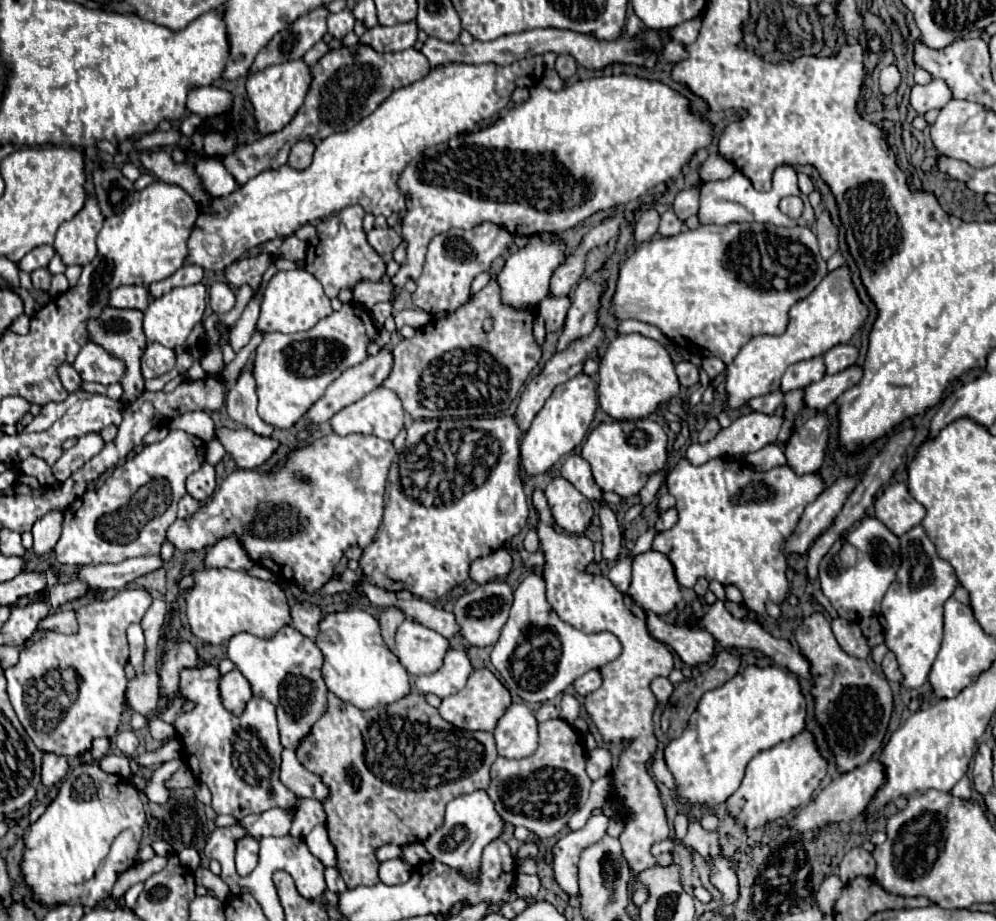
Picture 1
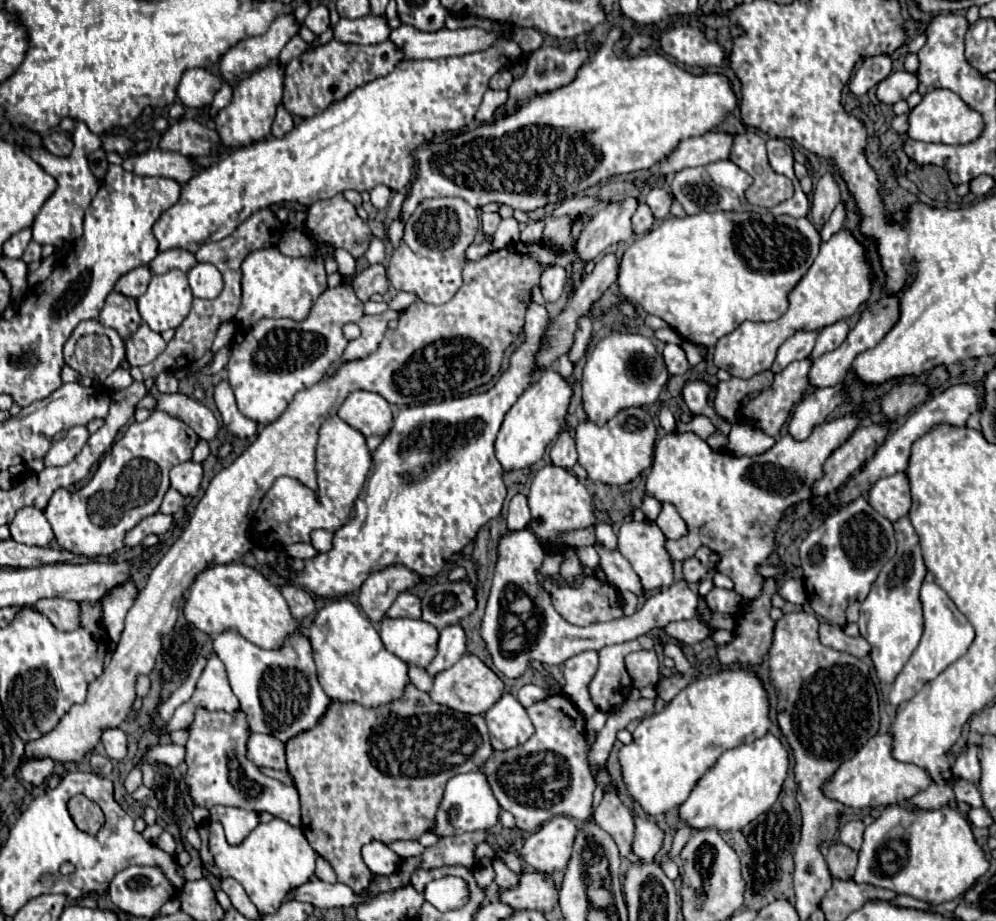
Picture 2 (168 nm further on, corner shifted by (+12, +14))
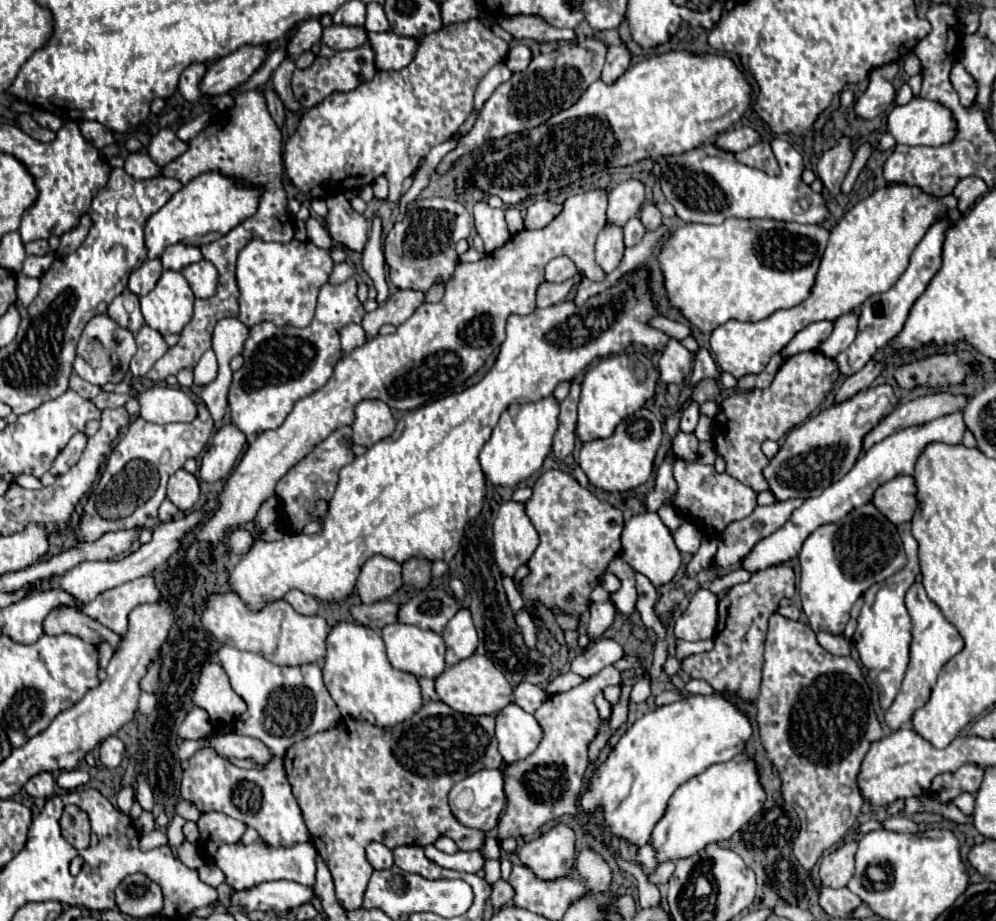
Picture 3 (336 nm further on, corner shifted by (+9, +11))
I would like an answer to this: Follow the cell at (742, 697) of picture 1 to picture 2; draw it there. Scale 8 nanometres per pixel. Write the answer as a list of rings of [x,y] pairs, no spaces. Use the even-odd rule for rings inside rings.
[[[720,671],[706,679],[696,679],[684,687],[670,703],[666,703],[658,713],[644,717],[632,733],[632,743],[624,745],[618,753],[618,763],[622,769],[622,783],[626,793],[642,807],[646,815],[660,815],[668,809],[682,805],[692,791],[692,785],[716,763],[716,759],[742,743],[752,743],[764,737],[770,729],[768,719],[768,695],[754,673],[748,671]]]

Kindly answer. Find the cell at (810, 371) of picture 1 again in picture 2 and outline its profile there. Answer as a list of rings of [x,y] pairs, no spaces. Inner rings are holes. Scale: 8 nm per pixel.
[[[798,331],[788,341],[784,341],[784,345],[778,349],[776,361],[772,365],[772,373],[780,373],[792,361],[808,359],[814,349],[816,337],[818,337],[818,331]]]

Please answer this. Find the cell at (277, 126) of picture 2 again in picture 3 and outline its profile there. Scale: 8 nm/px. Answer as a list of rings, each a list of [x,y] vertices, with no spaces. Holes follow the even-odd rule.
[[[265,90],[265,98],[267,98],[267,108],[269,108],[271,118],[275,120],[275,124],[279,128],[283,128],[283,124],[285,124],[285,106],[283,106],[283,102],[279,100],[279,96],[273,90]]]

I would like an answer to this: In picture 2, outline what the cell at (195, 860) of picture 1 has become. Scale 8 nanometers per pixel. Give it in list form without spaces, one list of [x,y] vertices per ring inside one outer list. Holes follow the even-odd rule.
[[[162,833],[158,839],[156,839],[156,847],[160,847],[162,851],[166,851],[166,853],[176,853],[176,841],[174,841],[174,837],[170,835],[170,833]]]

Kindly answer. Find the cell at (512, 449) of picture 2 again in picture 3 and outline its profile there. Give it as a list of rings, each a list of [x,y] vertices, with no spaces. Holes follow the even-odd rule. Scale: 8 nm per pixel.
[[[547,396],[537,402],[511,404],[501,414],[491,440],[483,446],[479,454],[481,468],[487,480],[499,486],[515,486],[521,480],[527,480],[531,474],[535,474],[543,466],[545,456],[551,452],[557,426],[559,426],[559,402],[555,396]]]

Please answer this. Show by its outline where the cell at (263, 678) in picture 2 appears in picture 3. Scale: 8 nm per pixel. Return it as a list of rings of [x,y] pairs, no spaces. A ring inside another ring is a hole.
[[[221,646],[217,656],[231,680],[231,688],[247,704],[247,712],[235,720],[235,732],[259,738],[271,748],[275,756],[283,758],[287,748],[293,746],[297,738],[303,740],[321,730],[329,730],[341,720],[337,704],[323,684],[319,664],[309,662],[301,666],[277,666],[265,660],[261,654],[237,650],[231,646]]]

